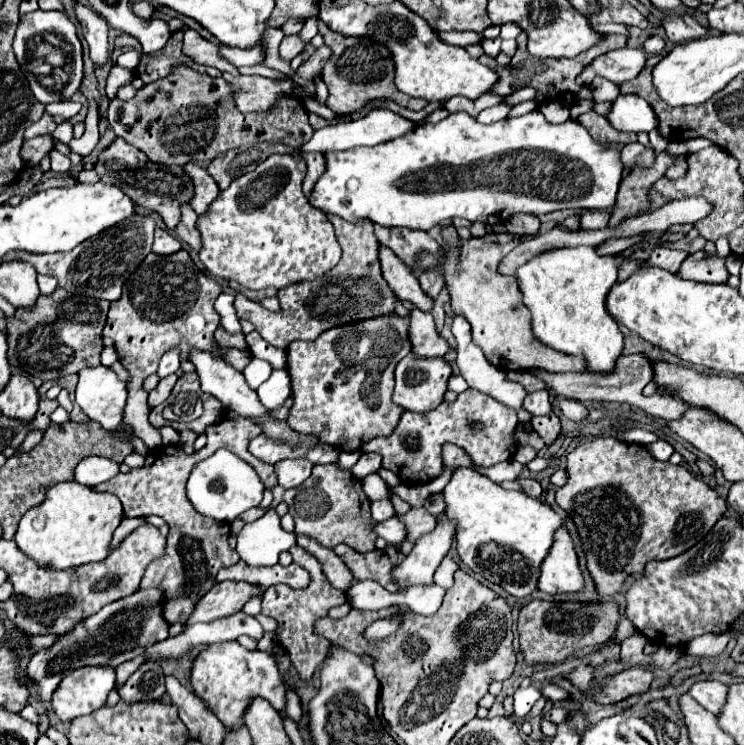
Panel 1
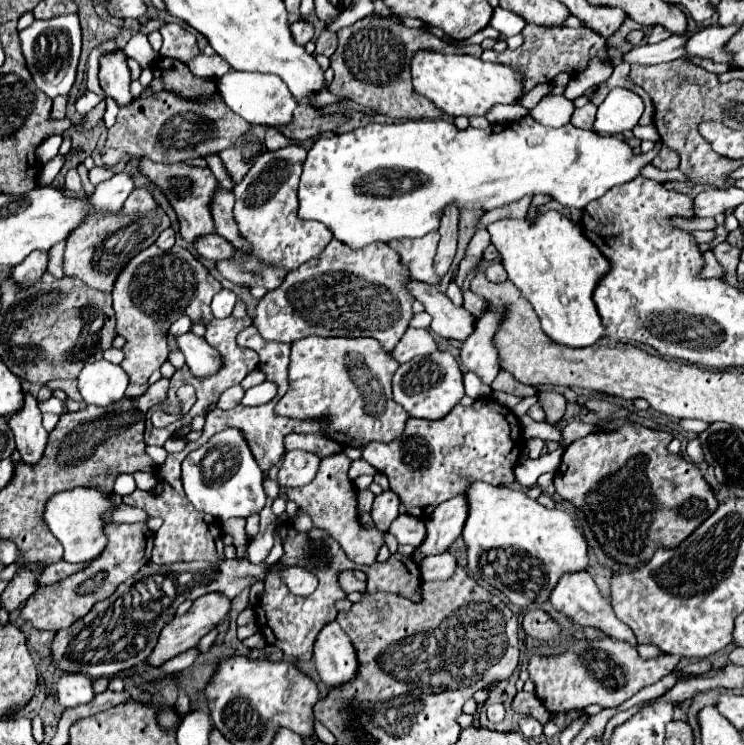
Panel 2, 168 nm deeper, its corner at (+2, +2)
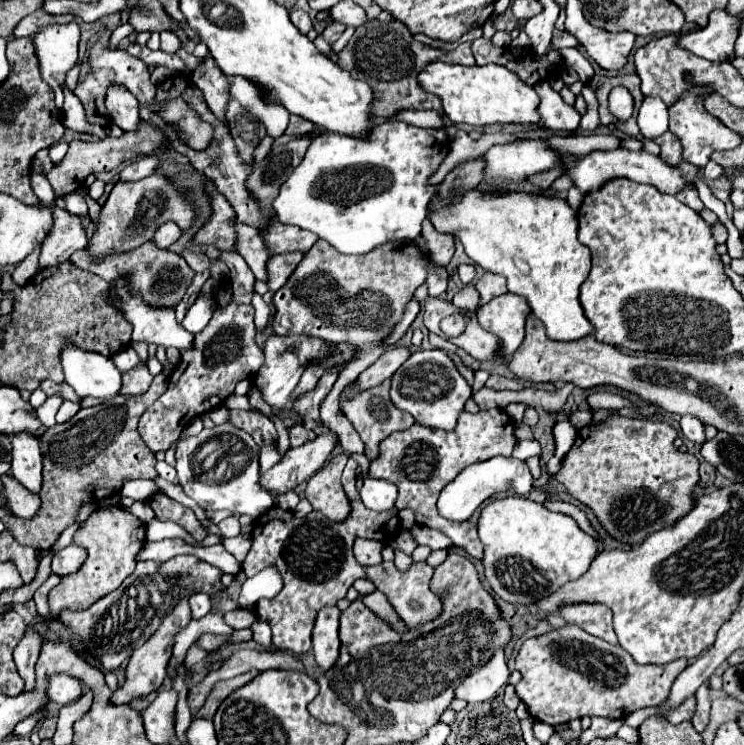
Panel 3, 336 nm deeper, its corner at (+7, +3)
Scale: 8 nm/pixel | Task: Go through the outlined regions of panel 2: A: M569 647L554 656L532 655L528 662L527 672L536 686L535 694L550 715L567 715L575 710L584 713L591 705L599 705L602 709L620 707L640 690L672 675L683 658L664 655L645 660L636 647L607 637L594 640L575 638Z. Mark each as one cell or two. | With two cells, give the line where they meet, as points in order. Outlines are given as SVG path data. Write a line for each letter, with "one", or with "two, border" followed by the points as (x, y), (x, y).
A: one

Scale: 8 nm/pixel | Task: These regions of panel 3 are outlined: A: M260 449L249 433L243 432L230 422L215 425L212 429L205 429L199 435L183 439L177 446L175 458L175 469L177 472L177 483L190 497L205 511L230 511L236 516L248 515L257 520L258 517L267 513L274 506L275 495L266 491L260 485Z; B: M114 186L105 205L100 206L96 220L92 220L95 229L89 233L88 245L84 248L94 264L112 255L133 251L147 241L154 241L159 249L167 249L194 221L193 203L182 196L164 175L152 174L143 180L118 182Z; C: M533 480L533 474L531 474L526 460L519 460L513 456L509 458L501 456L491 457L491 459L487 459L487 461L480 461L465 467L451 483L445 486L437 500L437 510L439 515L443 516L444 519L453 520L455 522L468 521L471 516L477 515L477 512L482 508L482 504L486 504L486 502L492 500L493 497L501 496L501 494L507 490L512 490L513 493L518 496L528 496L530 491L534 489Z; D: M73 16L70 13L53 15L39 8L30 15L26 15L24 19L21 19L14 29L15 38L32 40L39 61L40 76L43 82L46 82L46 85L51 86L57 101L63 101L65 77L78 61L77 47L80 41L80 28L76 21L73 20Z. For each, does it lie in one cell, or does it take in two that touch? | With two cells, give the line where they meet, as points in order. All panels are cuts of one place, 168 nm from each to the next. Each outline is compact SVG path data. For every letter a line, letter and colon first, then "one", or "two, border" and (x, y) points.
A: one
B: two, border (181, 230), (173, 221), (168, 220), (155, 230), (153, 240)
C: one
D: two, border (72, 20), (66, 23), (55, 22), (43, 26), (35, 31), (30, 36), (31, 38)

